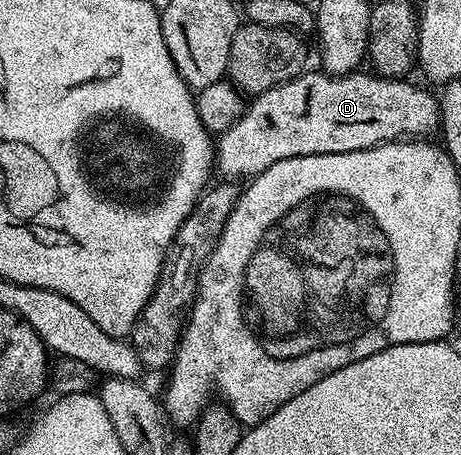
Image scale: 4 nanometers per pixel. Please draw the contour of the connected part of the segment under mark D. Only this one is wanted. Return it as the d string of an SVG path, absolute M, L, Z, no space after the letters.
M304 72L280 86L269 88L263 94L254 95L243 115L223 134L218 135L215 146L214 165L227 180L246 179L277 164L286 158L309 156L310 154L344 154L354 150L368 150L382 142L415 140L420 136L431 136L440 129L439 104L436 95L419 86L397 78L380 78L374 73L356 72L332 76L326 72L310 74Z

